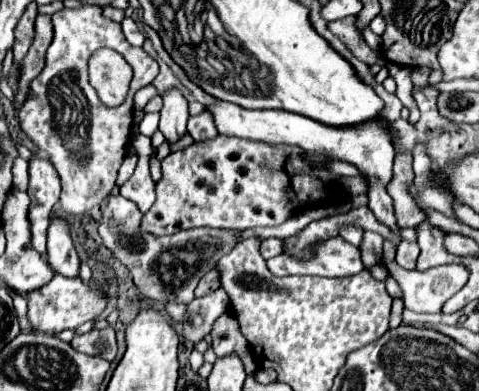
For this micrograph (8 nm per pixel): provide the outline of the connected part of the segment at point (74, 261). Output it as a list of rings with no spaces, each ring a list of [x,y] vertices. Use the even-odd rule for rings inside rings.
[[[53,214],[47,234],[47,262],[63,276],[79,274],[79,256],[73,246],[71,226],[67,218]]]

